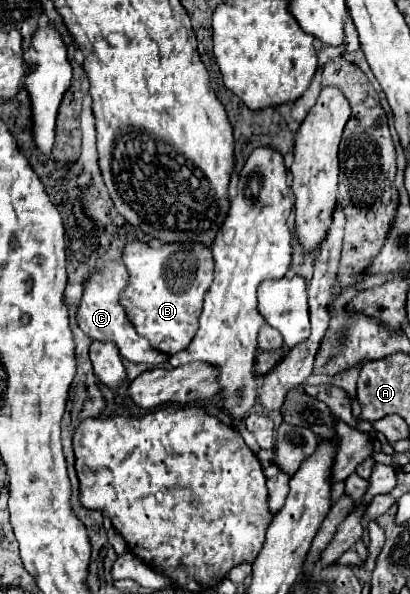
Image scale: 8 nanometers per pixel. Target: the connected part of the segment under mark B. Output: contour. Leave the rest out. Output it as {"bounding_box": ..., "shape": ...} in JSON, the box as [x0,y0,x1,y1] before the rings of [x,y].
{"bounding_box":[121,242,213,356],"shape":[[[127,242],[123,262],[129,272],[129,286],[121,296],[121,304],[135,330],[163,354],[173,356],[185,350],[197,332],[203,296],[213,282],[211,248],[201,248],[199,244],[163,244],[151,248],[145,242]]]}

